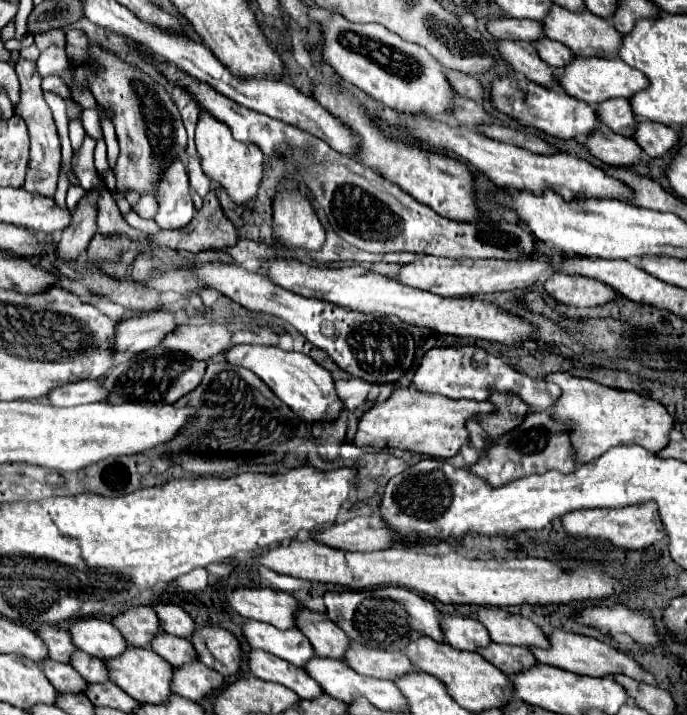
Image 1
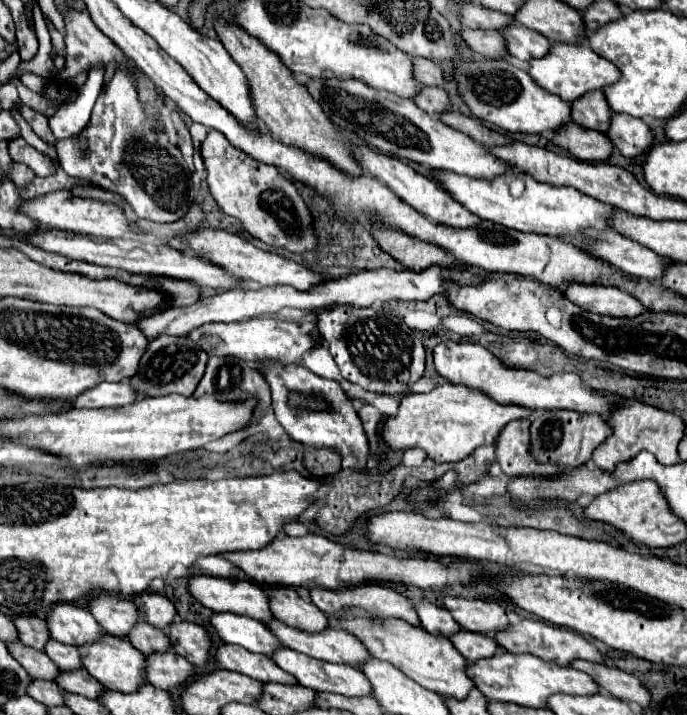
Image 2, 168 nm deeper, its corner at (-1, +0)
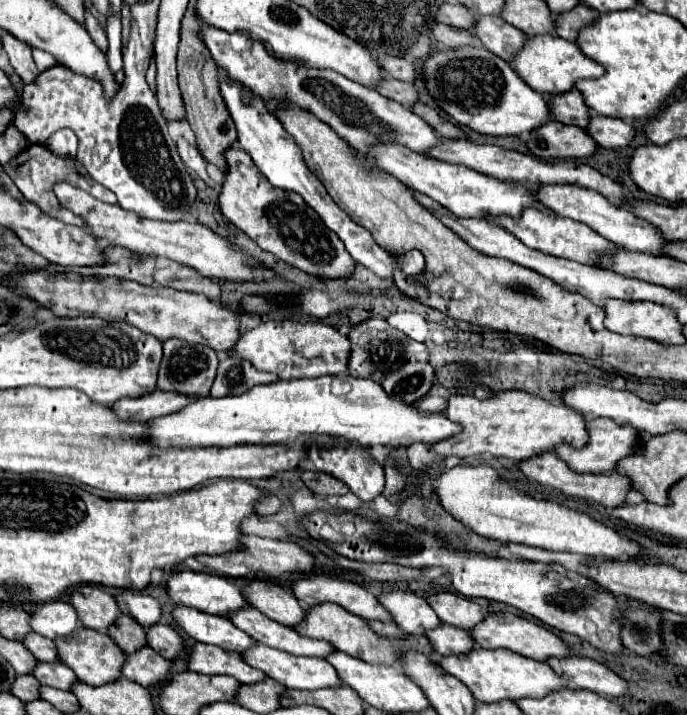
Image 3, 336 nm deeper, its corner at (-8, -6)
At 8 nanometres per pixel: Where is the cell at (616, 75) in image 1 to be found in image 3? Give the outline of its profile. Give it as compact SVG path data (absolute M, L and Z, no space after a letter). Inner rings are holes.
M555 34L529 38L525 48L517 54L513 68L517 68L517 74L521 74L521 78L529 86L533 86L533 90L541 92L543 96L557 96L557 94L571 92L575 88L577 80L585 80L585 78L593 80L593 78L601 78L605 74L605 68L595 60L591 62L575 42L563 40Z

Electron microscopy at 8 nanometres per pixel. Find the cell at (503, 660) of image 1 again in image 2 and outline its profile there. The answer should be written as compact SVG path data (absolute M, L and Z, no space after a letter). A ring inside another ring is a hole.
M464 628L458 630L450 640L452 640L452 646L470 662L480 660L480 658L488 658L498 652L498 644L494 642L494 638L490 638L486 634L466 632Z

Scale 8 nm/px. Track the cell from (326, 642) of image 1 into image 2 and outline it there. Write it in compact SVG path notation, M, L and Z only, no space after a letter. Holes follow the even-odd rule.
M274 584L266 588L266 596L270 596L270 610L274 612L274 618L284 624L304 632L322 632L328 628L328 618L318 612L312 602L302 600L292 586Z

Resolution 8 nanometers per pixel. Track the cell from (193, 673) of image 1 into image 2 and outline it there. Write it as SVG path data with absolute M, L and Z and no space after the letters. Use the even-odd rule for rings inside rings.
M154 652L146 656L146 682L168 690L192 678L192 664L174 652Z

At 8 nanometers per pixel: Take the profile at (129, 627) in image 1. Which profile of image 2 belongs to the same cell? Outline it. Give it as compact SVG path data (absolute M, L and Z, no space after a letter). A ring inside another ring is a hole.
M94 596L94 600L88 600L88 610L106 634L120 638L126 636L140 618L138 608L118 596Z

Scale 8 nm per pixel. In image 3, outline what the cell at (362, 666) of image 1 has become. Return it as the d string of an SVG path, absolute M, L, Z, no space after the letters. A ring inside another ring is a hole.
M257 608L241 610L241 614L229 614L229 620L233 620L237 628L245 630L257 642L261 642L261 644L265 644L269 648L277 648L277 650L289 652L293 656L327 658L327 656L331 656L337 650L337 648L331 646L331 642L313 640L313 638L301 636L297 630L267 618Z

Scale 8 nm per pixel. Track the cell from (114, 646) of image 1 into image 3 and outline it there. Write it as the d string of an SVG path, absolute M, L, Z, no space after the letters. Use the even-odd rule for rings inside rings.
M49 602L49 606L39 606L31 616L33 632L57 640L71 636L73 632L83 628L83 622L77 616L77 610L69 606L69 602Z

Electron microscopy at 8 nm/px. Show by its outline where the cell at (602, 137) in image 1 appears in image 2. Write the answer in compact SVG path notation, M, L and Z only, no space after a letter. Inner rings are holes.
M570 120L570 124L562 124L562 128L558 128L558 132L554 132L552 144L560 146L564 150L570 150L570 154L574 158L584 160L584 162L606 160L614 150L610 140L602 132L582 128L580 124L574 124L572 120Z

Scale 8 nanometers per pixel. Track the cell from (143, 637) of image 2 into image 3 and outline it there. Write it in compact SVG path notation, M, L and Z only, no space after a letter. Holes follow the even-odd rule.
M123 614L119 620L117 620L117 626L113 626L113 630L109 632L111 638L117 642L117 646L121 646L121 650L125 654L133 654L135 650L141 650L145 648L145 640L147 640L147 630L137 624L131 616Z

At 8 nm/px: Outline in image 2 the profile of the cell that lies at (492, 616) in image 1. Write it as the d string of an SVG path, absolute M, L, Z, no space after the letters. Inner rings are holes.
M444 598L444 608L452 614L452 618L466 630L478 634L490 634L494 630L502 630L508 624L506 612L500 604L476 598Z

